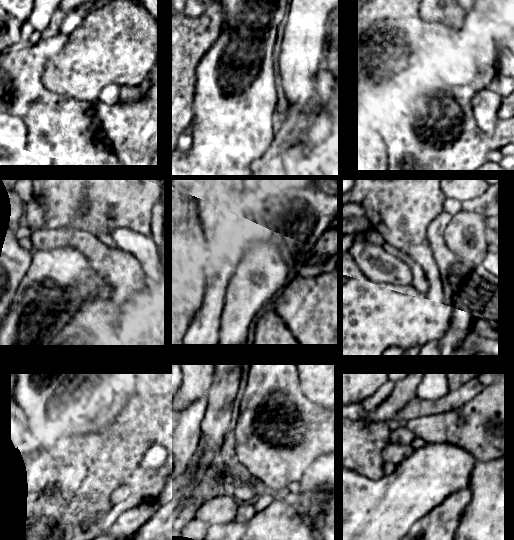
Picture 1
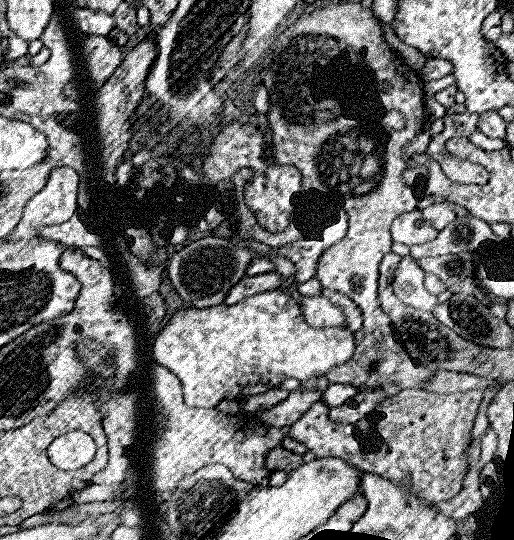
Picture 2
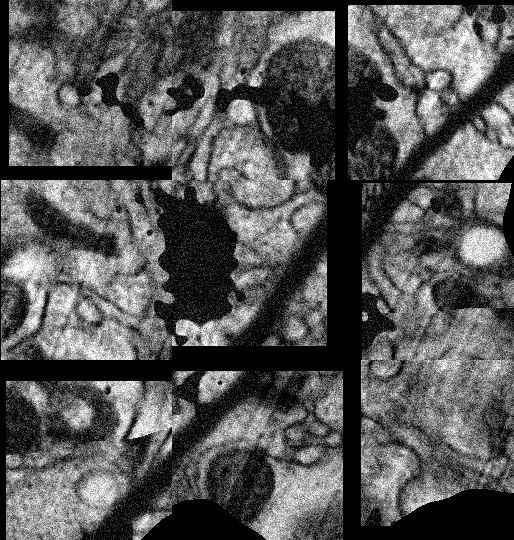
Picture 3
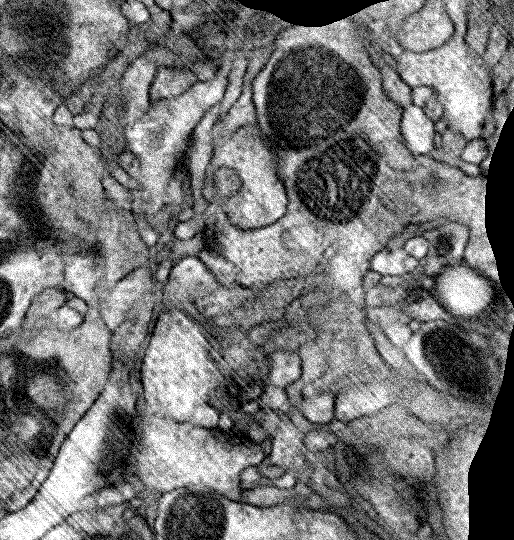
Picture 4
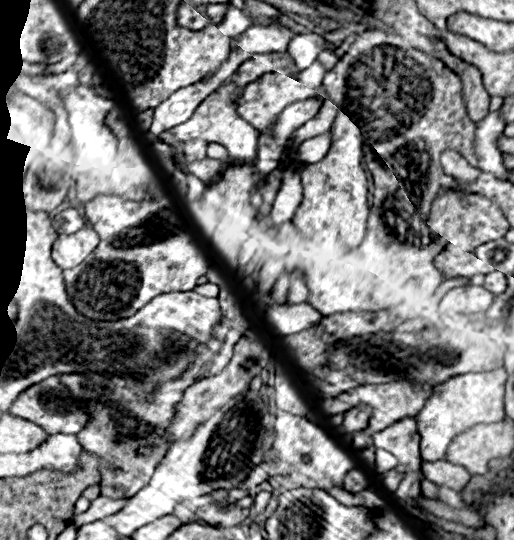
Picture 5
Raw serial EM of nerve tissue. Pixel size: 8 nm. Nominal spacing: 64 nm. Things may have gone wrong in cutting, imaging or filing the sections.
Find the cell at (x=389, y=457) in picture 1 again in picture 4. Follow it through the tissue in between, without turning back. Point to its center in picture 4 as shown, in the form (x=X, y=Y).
(x=250, y=479)

